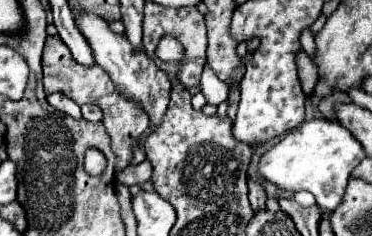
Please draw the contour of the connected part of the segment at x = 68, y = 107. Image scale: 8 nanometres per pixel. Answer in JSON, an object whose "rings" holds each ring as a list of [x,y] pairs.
{"rings":[[[61,93],[49,95],[49,97],[47,97],[47,101],[49,101],[49,105],[53,105],[55,109],[63,111],[65,115],[69,115],[69,117],[73,117],[73,119],[81,119],[81,117],[83,117],[83,115],[81,115],[81,107],[79,107],[75,101],[71,101],[71,99],[63,97]]]}

